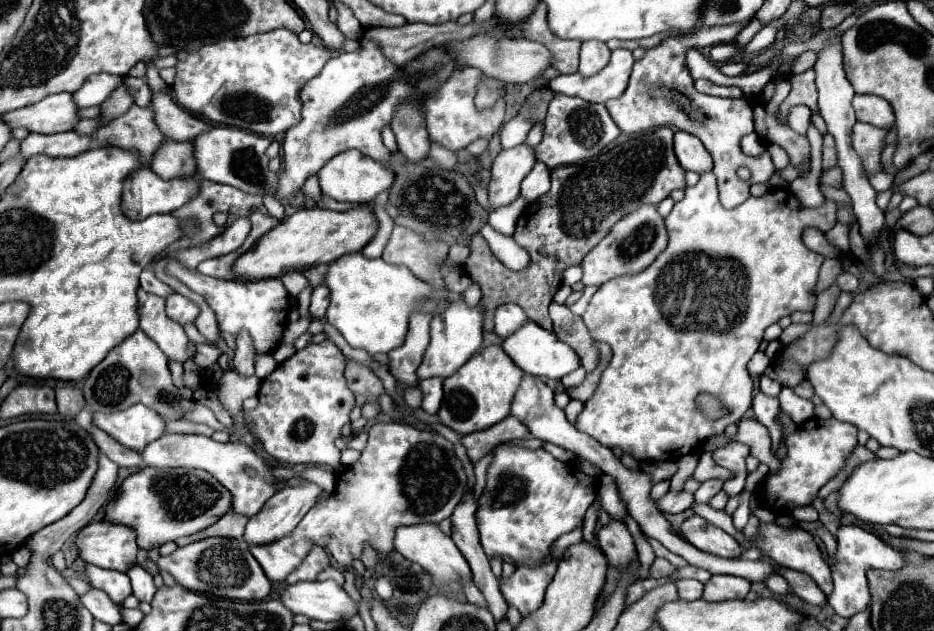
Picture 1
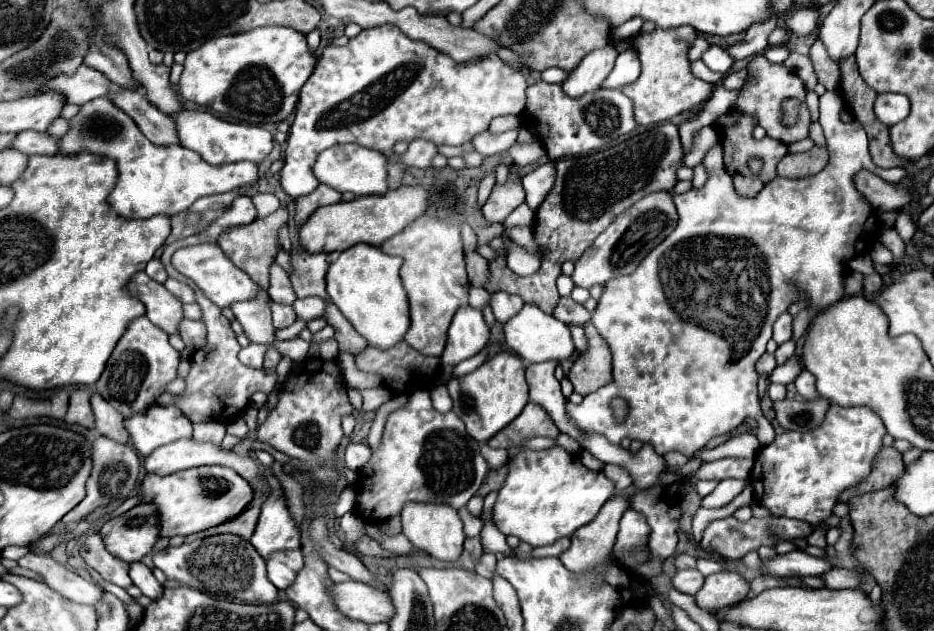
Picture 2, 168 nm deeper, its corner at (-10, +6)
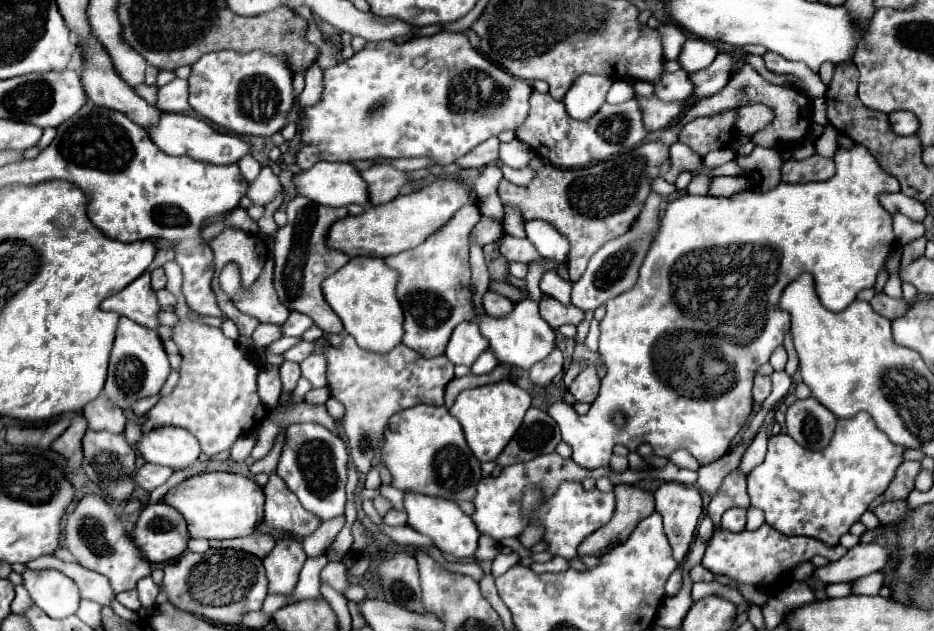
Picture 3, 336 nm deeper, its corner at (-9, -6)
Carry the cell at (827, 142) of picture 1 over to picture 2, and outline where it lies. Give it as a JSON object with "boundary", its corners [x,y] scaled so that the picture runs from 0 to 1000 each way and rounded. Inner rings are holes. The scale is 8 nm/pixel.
{"boundary":[[[894,141],[894,144],[885,144],[879,157],[877,157],[877,195],[883,208],[883,220],[885,220],[885,239],[888,239],[888,258],[881,271],[877,271],[875,277],[866,277],[866,281],[858,281],[858,284],[838,284],[838,281],[832,281],[828,284],[825,290],[821,290],[813,309],[800,315],[800,312],[793,312],[787,306],[785,300],[785,290],[783,290],[783,281],[778,277],[776,265],[774,265],[774,236],[772,230],[768,227],[763,236],[759,236],[759,242],[755,246],[753,252],[753,261],[757,268],[757,290],[746,303],[746,300],[740,300],[731,309],[721,309],[721,319],[725,325],[725,338],[727,338],[727,353],[725,353],[725,363],[708,385],[703,388],[691,410],[688,417],[684,420],[684,426],[678,433],[678,436],[669,436],[669,439],[663,439],[663,442],[654,442],[646,452],[646,468],[641,474],[641,483],[637,487],[635,493],[635,502],[633,502],[633,512],[639,518],[639,525],[643,528],[643,534],[652,544],[654,550],[654,559],[656,559],[656,604],[652,610],[646,610],[641,613],[637,623],[628,626],[620,642],[613,642],[607,635],[607,655],[613,667],[618,667],[618,674],[624,680],[624,683],[635,683],[635,686],[646,686],[654,702],[663,705],[663,699],[667,693],[673,693],[673,696],[684,696],[688,702],[695,702],[699,705],[701,718],[706,721],[712,721],[716,715],[727,715],[736,724],[740,724],[744,715],[748,715],[751,708],[755,708],[755,702],[768,689],[774,689],[774,686],[781,686],[783,680],[791,677],[798,662],[806,662],[812,669],[809,680],[809,693],[813,700],[820,707],[824,704],[831,693],[830,681],[827,672],[818,661],[815,645],[814,632],[810,629],[810,604],[813,604],[813,591],[808,588],[808,575],[810,569],[819,559],[819,547],[821,540],[825,537],[825,521],[828,521],[828,512],[830,506],[840,496],[845,490],[845,483],[849,480],[864,480],[864,487],[868,490],[875,490],[875,493],[881,493],[885,490],[888,483],[896,480],[903,474],[903,439],[905,439],[905,420],[911,407],[915,407],[915,385],[924,366],[924,357],[928,350],[928,344],[933,341],[933,325],[924,315],[924,309],[915,300],[913,293],[913,277],[920,271],[920,268],[930,268],[935,271],[937,277],[941,277],[943,284],[952,284],[952,290],[965,290],[969,284],[969,268],[941,268],[939,261],[935,261],[933,255],[933,246],[930,246],[930,236],[928,236],[928,214],[926,214],[926,204],[922,195],[903,195],[898,189],[898,176],[903,170],[903,154],[900,147]],[[658,629],[665,629],[671,635],[671,661],[667,667],[661,667],[661,661],[656,658],[656,648],[654,648],[654,635]]]}

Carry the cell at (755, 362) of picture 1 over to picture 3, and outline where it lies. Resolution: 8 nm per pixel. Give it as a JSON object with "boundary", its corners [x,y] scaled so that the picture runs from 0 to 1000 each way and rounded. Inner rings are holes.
{"boundary":[[[809,597],[809,601],[807,601],[807,616],[805,616],[805,632],[807,632],[807,639],[816,642],[818,632],[824,626],[824,616],[827,616],[824,597]]]}

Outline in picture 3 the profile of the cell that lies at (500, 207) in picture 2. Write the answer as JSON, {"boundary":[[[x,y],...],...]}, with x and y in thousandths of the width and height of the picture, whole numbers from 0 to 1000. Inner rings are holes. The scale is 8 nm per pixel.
{"boundary":[[[516,344],[516,347],[510,353],[507,366],[503,369],[503,379],[505,379],[507,385],[512,385],[514,391],[518,391],[518,388],[522,388],[522,385],[533,382],[535,372],[537,372],[537,357],[535,357],[533,350],[527,350],[527,347],[522,347],[522,344]]]}

